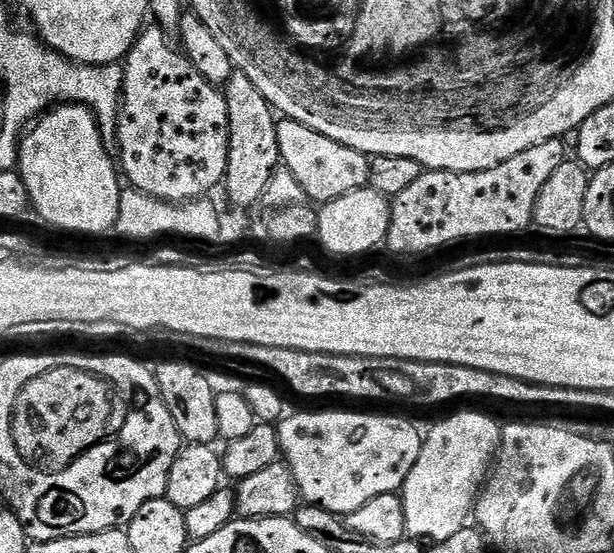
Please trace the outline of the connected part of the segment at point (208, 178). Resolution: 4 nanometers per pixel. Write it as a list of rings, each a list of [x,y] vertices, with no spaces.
[[[147,26],[134,42],[134,48],[126,54],[118,109],[117,154],[120,156],[121,174],[133,190],[163,199],[166,203],[188,203],[209,196],[209,191],[226,178],[229,157],[228,101],[223,88],[206,81],[196,65],[192,65],[192,61],[182,54],[175,40],[173,43],[170,39],[173,38],[161,27]]]

